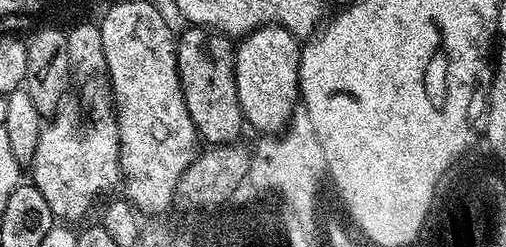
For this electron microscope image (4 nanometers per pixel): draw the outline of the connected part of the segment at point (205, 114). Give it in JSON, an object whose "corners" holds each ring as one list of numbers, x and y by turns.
{"corners":[[188,25,185,28,178,35,176,60,190,121,194,121,196,134,205,144,235,143,241,138,240,130,245,130,246,120,238,101,233,40,210,27]]}

